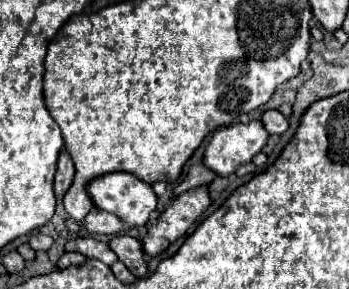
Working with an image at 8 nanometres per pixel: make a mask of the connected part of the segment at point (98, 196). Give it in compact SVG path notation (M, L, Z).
M109 172L109 174L103 174L103 176L97 176L97 178L89 180L87 194L89 194L93 206L103 208L105 212L113 212L129 228L145 226L149 222L151 212L157 208L157 196L155 196L153 188L147 182L143 182L137 176L127 174L127 172Z

